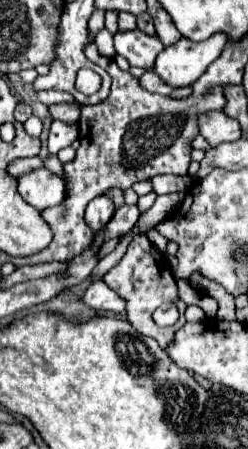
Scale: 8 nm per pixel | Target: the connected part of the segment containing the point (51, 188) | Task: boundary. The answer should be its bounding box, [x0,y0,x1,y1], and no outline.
[17,167,65,211]

